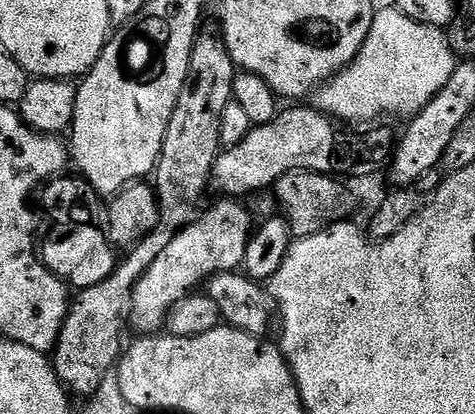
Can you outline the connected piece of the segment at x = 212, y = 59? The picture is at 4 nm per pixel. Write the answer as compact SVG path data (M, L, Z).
M199 32L196 43L192 47L192 59L188 63L188 79L180 91L180 99L176 99L176 107L172 111L172 119L166 128L162 150L158 156L158 168L152 174L152 185L158 194L158 226L143 241L133 246L127 252L130 254L123 261L121 258L115 264L112 275L108 275L104 283L96 283L96 287L81 290L71 300L70 310L64 319L64 327L60 331L58 341L54 344L52 350L54 374L75 398L93 398L98 393L101 383L104 382L104 375L108 375L108 371L117 366L124 349L122 328L128 325L130 304L136 283L140 283L148 267L152 267L152 263L160 259L164 247L168 247L168 243L176 239L178 232L186 229L200 216L200 209L197 209L197 205L201 203L202 196L206 193L206 185L208 189L214 172L214 161L223 148L220 139L220 118L224 115L224 107L228 107L228 103L234 96L236 76L236 66L230 57L230 52L226 49L225 41L217 32L206 32Z

